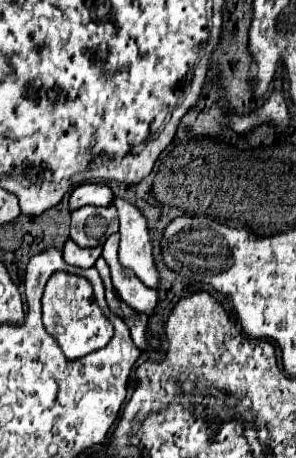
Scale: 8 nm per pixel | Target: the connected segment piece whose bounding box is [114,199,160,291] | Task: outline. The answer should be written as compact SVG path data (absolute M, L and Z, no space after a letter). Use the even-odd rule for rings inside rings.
M114 199L120 215L120 263L150 289L160 289L160 273L152 255L146 217L124 199Z

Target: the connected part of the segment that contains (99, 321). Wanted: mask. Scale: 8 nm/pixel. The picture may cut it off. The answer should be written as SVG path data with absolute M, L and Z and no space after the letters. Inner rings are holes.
M58 271L48 279L42 297L42 313L46 331L59 343L67 359L80 359L92 351L106 347L114 335L112 323L106 319L102 309L94 301L90 283L78 275Z

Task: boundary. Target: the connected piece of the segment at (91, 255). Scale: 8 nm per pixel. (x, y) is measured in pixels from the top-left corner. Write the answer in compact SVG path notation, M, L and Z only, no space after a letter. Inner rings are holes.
M68 239L66 245L64 245L64 259L66 259L66 263L76 265L76 267L82 267L82 269L94 267L94 263L100 257L100 253L102 253L102 247L82 249L72 239Z

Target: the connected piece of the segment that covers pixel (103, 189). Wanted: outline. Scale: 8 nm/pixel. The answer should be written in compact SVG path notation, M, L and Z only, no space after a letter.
M88 183L88 185L80 185L72 191L70 209L78 209L78 207L86 207L86 205L106 207L106 205L112 205L112 199L114 199L114 195L108 185Z

